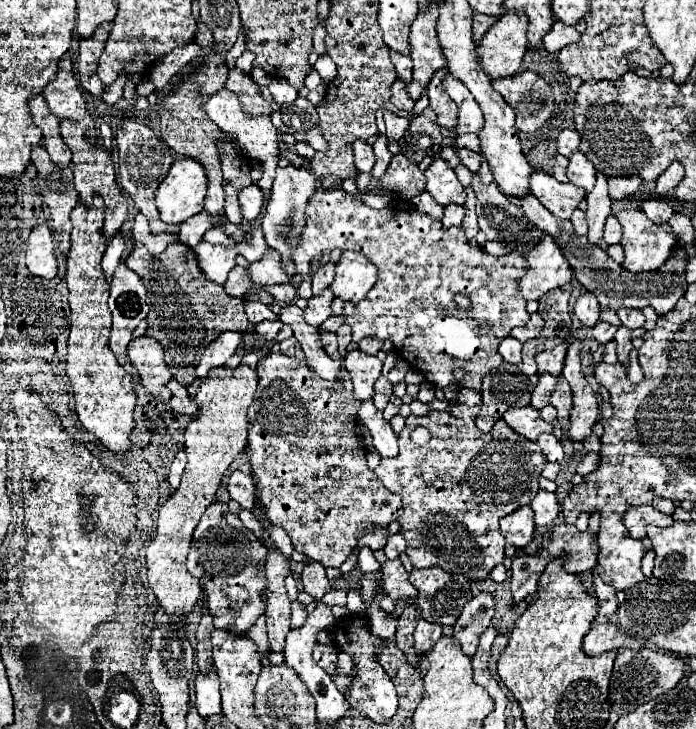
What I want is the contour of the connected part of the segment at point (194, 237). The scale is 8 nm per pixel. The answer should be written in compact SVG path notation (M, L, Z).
M200 212L188 218L184 224L180 224L180 242L184 242L186 246L196 246L202 240L204 232L210 230L212 226L214 226L214 218L210 220L208 214Z

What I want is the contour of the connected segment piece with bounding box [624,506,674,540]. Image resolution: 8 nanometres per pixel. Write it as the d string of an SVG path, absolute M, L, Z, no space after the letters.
M638 506L638 508L630 508L624 514L624 524L626 524L626 528L628 528L632 538L644 540L648 524L654 524L654 526L672 526L674 520L672 520L672 516L660 514L654 506Z

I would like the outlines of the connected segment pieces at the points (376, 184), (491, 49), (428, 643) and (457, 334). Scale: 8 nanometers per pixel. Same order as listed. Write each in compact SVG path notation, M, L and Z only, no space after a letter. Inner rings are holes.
M394 154L392 162L381 178L372 178L370 174L356 176L358 190L365 194L387 195L403 201L410 201L414 196L426 190L424 172L402 154Z
M506 12L478 42L476 56L484 72L496 80L516 74L526 52L528 20L520 12Z
M418 620L416 630L414 630L414 642L416 642L416 654L424 654L428 652L438 640L442 638L442 626L440 624L432 624L426 620Z
M318 188L308 202L306 208L306 226L304 232L292 248L292 262L296 274L306 276L310 274L310 266L314 258L322 258L332 250L354 250L372 260L378 268L378 280L368 292L364 300L356 304L356 312L348 318L330 316L320 328L336 332L338 326L348 324L352 328L352 342L360 342L362 338L378 338L390 340L394 348L400 352L404 360L410 362L412 368L420 370L428 382L434 386L446 388L454 382L454 370L462 368L464 376L458 382L460 388L482 390L482 378L492 370L498 368L504 360L498 354L498 346L504 338L510 336L514 326L524 326L530 318L526 310L526 300L518 294L518 280L526 270L526 260L512 252L508 256L490 256L478 246L470 246L464 236L462 228L444 228L440 220L430 218L428 214L414 210L400 210L400 208L384 208L374 210L366 206L362 200L350 196L342 188L336 190L322 190ZM462 292L472 302L472 312L466 314L454 304L454 294Z

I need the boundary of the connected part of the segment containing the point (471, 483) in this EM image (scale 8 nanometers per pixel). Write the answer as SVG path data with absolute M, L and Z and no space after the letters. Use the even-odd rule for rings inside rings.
M450 402L444 412L432 410L426 416L408 416L406 426L398 436L400 454L396 458L382 458L374 470L382 484L402 498L404 512L398 522L400 532L408 542L406 554L414 568L442 566L448 572L464 574L468 580L488 578L488 572L504 560L506 542L500 534L498 520L520 506L530 504L540 492L538 478L546 464L540 446L516 434L504 420L498 420L490 432L481 432L474 424L478 408L480 406L470 408L460 402ZM416 426L426 426L430 430L432 438L426 446L418 446L410 440L410 432Z

